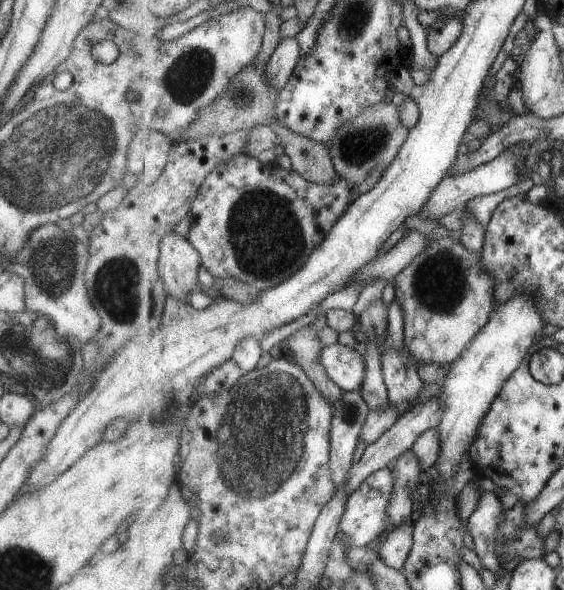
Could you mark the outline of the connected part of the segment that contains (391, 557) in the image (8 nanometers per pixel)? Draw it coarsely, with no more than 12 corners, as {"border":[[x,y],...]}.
{"border":[[413,521],[391,528],[380,555],[404,571],[413,546]]}

